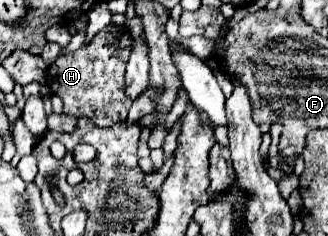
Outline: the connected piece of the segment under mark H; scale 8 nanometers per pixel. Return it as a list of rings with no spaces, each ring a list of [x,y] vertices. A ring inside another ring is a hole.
[[[123,31],[107,35],[99,33],[87,47],[81,47],[69,55],[59,55],[57,61],[47,69],[47,85],[53,95],[59,95],[63,99],[65,115],[87,117],[97,127],[111,127],[127,119],[131,99],[123,95],[123,79],[125,79],[125,65],[133,47],[127,45],[127,51],[123,51],[121,35]],[[101,69],[103,69],[103,83],[93,83],[95,75],[101,73]]]

